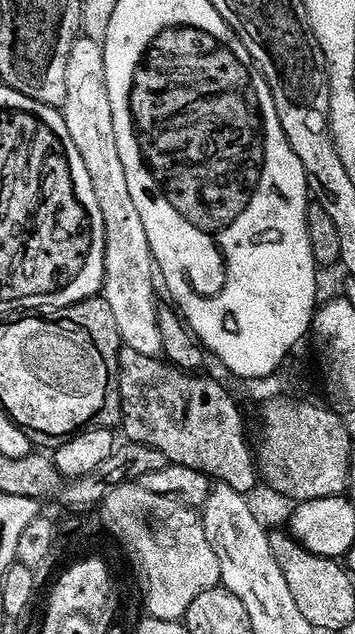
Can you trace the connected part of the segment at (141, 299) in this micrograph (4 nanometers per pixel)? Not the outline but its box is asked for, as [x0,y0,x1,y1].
[62,36,164,356]

